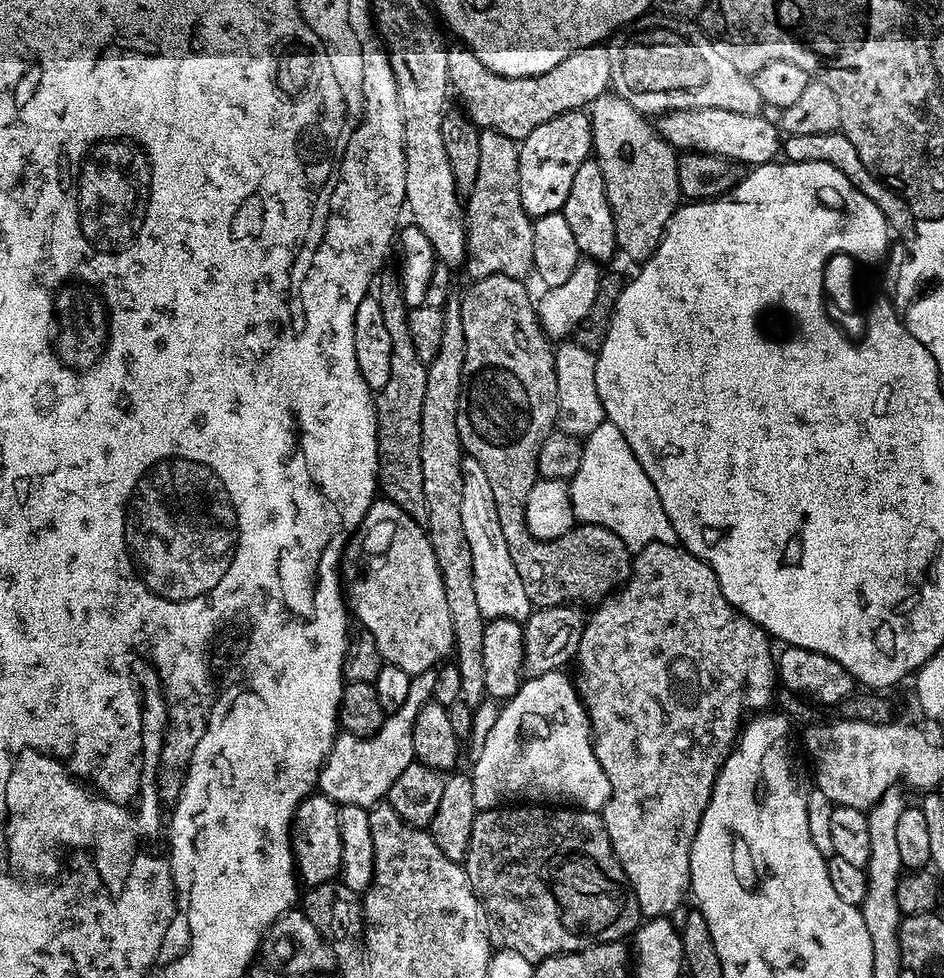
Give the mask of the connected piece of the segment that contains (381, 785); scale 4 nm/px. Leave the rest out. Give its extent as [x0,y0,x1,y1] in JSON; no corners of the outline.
[318,669,436,809]

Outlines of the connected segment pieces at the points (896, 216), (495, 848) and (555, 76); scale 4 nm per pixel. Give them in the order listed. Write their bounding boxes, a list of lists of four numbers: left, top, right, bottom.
[[782,130,917,233],[462,806,642,962],[448,44,610,142]]

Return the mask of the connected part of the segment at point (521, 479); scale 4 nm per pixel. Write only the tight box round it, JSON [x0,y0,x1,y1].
[458,276,633,609]

